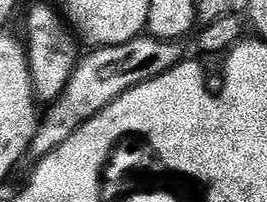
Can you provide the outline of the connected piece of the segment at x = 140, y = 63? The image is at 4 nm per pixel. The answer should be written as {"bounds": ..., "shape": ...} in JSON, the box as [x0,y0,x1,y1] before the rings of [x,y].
{"bounds":[28,35,183,163],"shape":[[[143,35],[135,41],[123,45],[113,45],[110,48],[97,47],[89,50],[90,54],[83,56],[72,73],[68,87],[64,89],[61,97],[45,110],[44,116],[39,120],[38,130],[30,144],[28,154],[31,162],[37,163],[47,157],[60,143],[72,139],[84,123],[88,123],[104,107],[108,107],[120,95],[124,95],[132,87],[140,83],[148,83],[160,75],[174,69],[183,60],[183,46],[176,41],[160,41],[157,37]]]}

